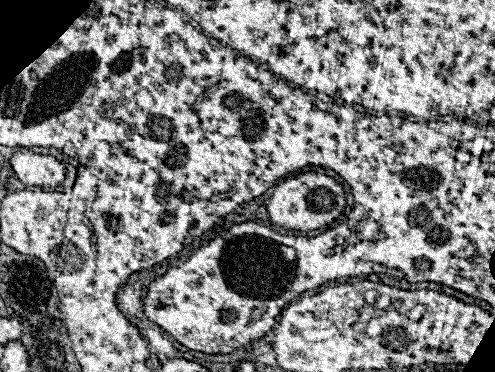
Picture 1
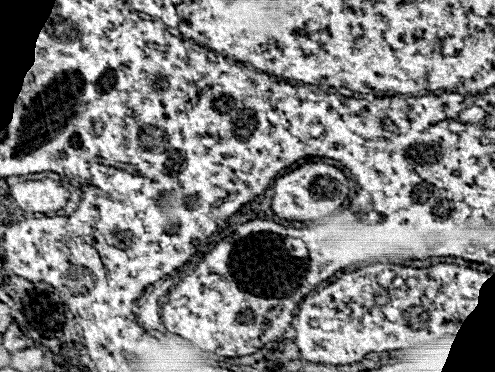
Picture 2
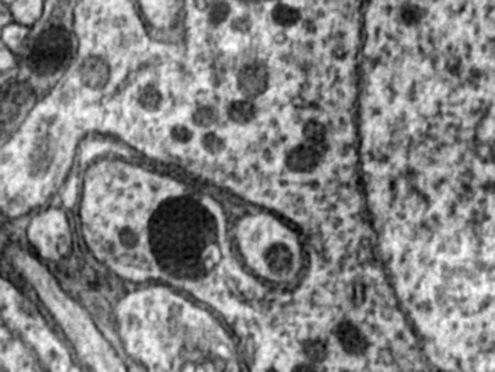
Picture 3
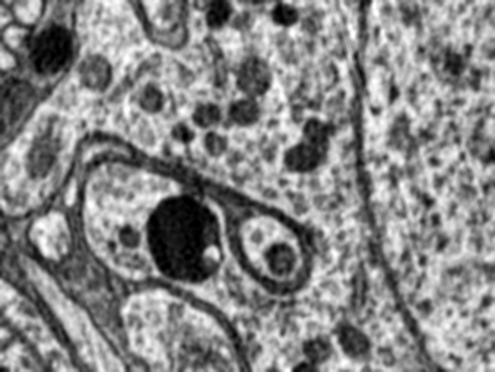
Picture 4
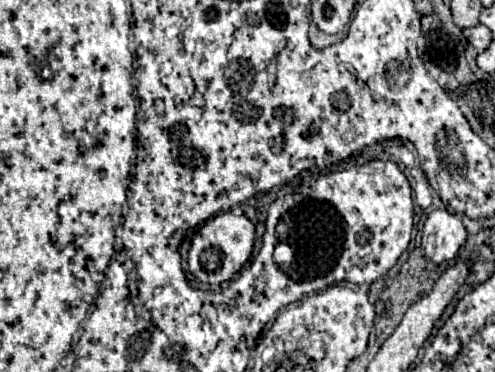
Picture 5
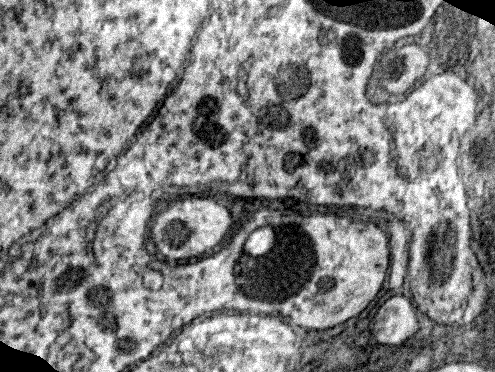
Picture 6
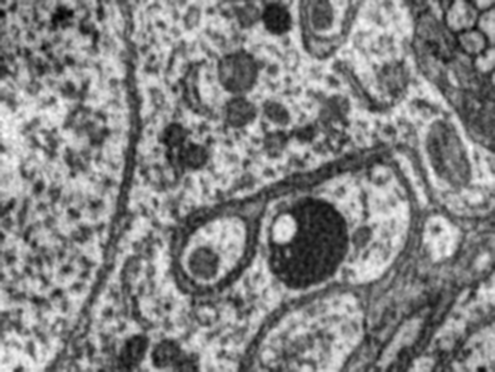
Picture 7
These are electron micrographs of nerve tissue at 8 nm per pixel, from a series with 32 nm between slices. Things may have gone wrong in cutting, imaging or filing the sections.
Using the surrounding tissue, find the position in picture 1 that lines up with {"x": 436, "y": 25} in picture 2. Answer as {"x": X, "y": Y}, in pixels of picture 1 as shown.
{"x": 456, "y": 51}

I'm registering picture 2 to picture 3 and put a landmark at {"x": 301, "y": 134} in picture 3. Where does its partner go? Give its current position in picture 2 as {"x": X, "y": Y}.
{"x": 221, "y": 115}

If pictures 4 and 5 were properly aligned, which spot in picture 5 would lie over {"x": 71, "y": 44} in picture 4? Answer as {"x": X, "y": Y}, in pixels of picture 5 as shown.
{"x": 423, "y": 44}

